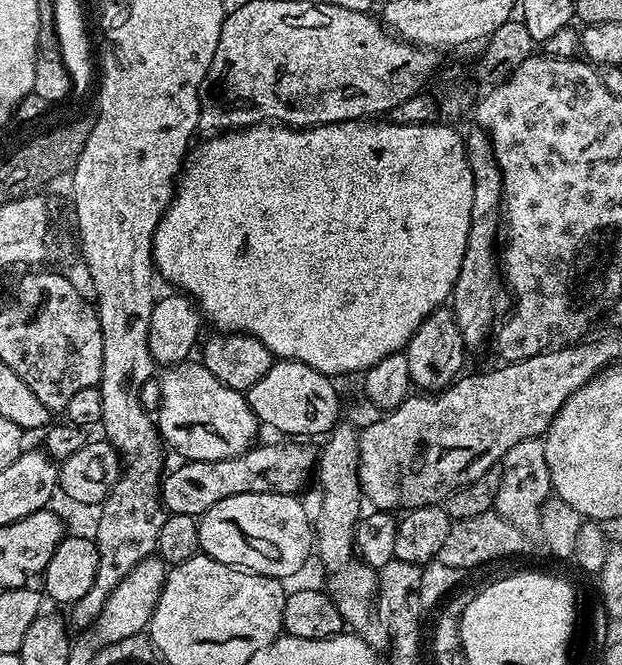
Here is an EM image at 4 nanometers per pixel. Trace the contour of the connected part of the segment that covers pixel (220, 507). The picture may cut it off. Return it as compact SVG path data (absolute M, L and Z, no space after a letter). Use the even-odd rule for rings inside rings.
M251 492L234 494L214 502L198 517L198 548L203 555L214 558L223 564L231 564L263 576L285 578L292 576L310 556L314 544L314 528L310 523L310 512L296 501L295 495L286 492Z

